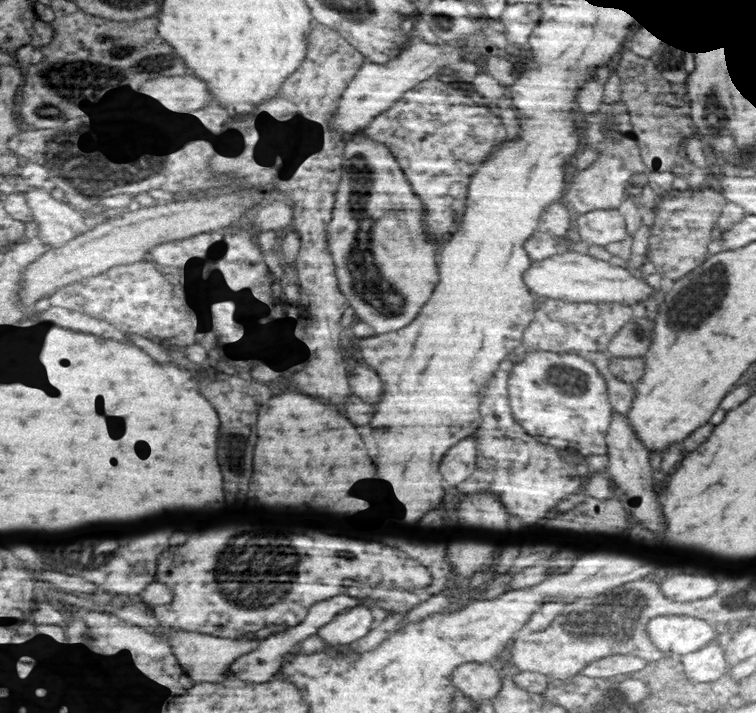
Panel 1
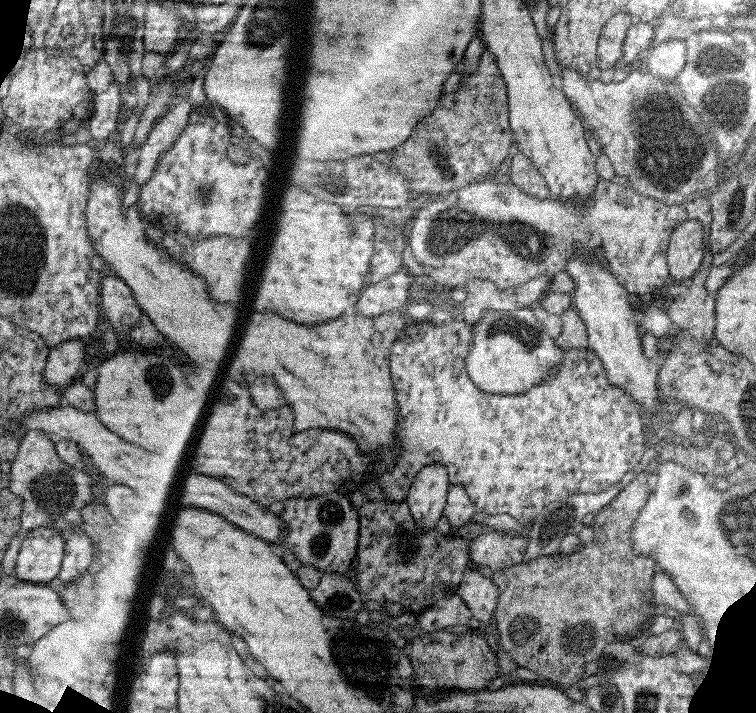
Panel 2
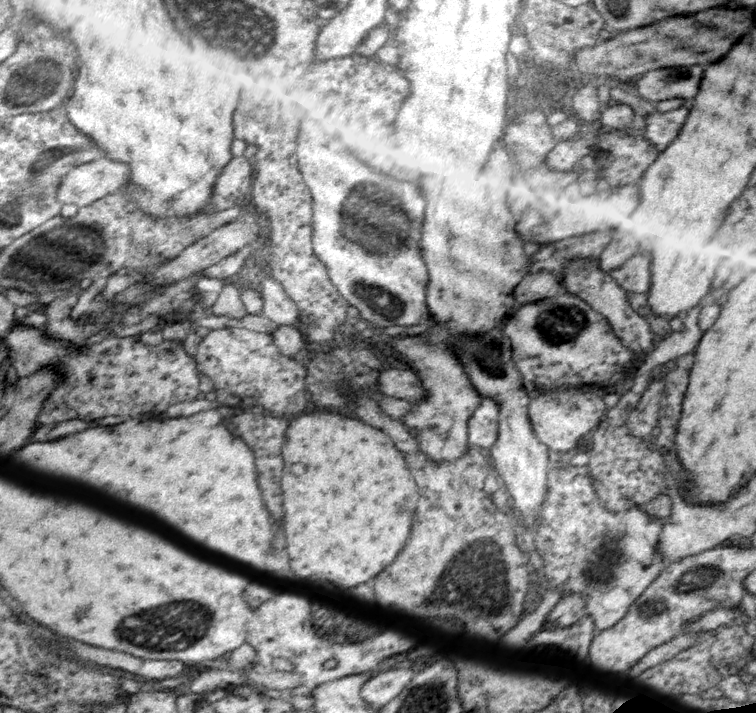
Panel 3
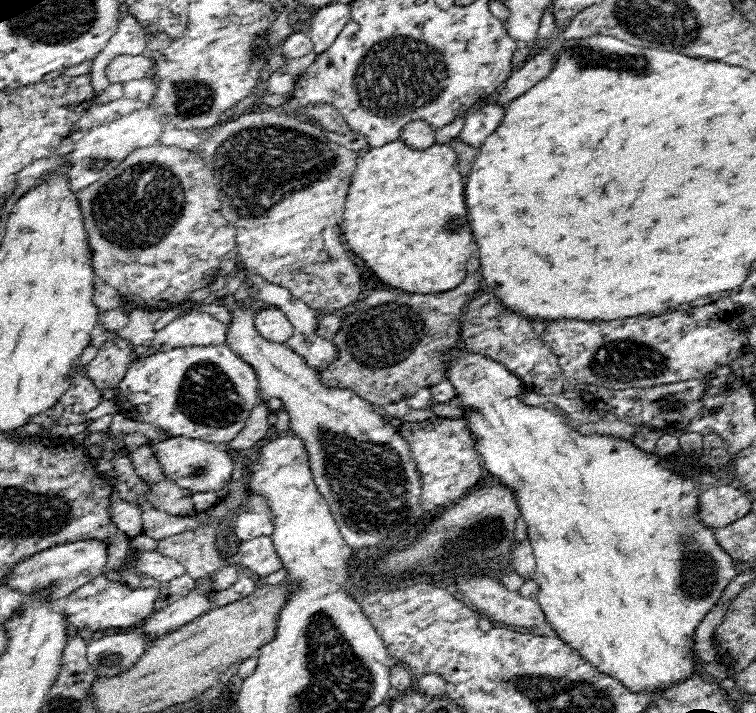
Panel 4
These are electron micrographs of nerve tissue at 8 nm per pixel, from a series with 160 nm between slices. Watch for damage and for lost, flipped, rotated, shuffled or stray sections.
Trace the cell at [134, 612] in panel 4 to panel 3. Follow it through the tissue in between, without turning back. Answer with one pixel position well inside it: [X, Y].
[662, 129]

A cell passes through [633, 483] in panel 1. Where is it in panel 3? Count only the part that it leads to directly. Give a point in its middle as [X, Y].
[584, 278]

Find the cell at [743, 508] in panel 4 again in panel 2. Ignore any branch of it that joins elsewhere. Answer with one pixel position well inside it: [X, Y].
[686, 243]

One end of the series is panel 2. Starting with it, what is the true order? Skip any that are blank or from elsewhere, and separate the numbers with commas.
2, 1, 3, 4

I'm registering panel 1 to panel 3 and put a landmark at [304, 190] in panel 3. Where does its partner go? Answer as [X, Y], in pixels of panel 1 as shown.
[349, 174]

